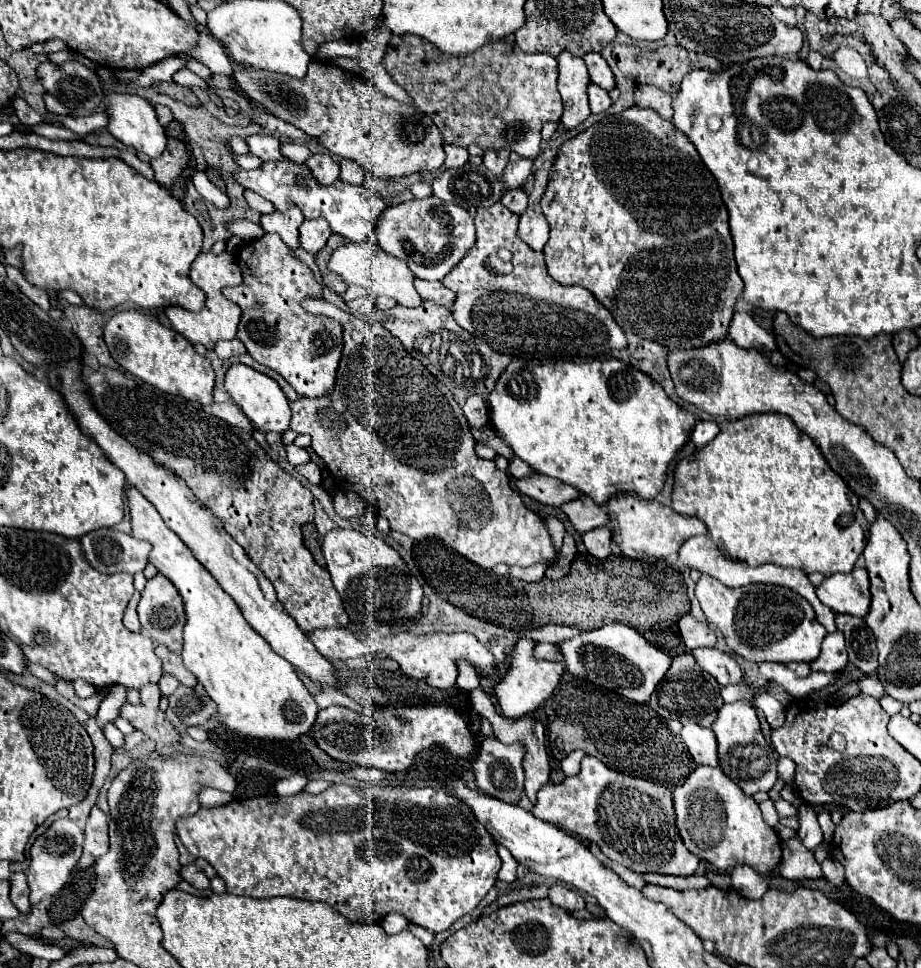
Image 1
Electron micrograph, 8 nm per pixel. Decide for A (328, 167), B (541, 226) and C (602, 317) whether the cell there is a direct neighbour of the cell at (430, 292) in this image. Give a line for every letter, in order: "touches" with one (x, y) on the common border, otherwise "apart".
A: apart
B: apart
C: touches (450, 290)

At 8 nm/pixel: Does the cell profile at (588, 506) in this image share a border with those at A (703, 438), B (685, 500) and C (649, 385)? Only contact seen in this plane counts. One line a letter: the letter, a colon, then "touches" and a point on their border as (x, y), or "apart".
A: apart
B: apart
C: touches (592, 500)

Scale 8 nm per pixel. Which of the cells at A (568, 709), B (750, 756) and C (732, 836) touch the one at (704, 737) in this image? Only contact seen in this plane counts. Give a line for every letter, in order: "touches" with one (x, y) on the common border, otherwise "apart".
A: touches (689, 753)
B: touches (717, 745)
C: touches (708, 765)

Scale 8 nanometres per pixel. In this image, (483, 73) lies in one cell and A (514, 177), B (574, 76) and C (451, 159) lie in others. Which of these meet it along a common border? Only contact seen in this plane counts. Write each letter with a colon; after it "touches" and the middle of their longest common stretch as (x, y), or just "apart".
A: touches (520, 155)
B: touches (557, 89)
C: touches (455, 144)

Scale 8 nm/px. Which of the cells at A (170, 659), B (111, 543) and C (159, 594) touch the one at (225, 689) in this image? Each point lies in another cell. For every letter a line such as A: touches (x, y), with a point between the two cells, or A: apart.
A: touches (187, 668)
B: touches (142, 540)
C: touches (182, 602)

